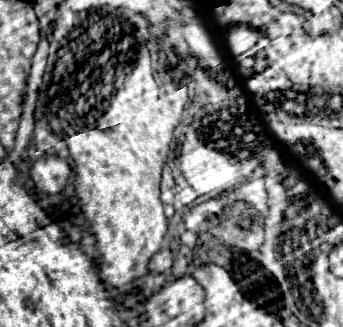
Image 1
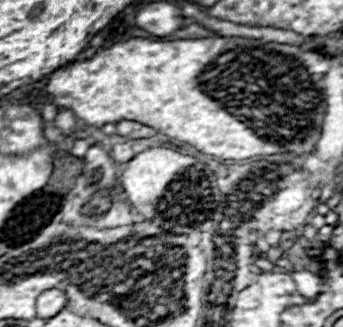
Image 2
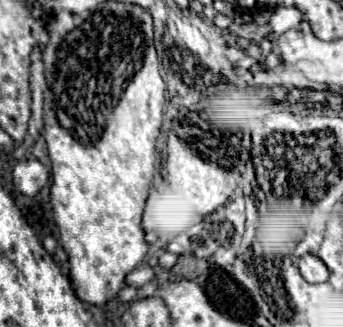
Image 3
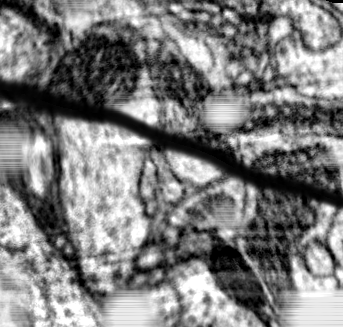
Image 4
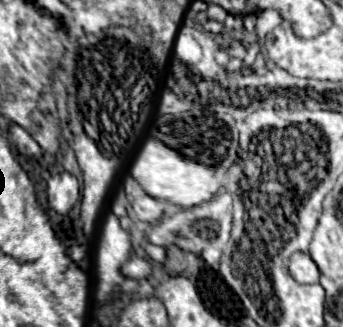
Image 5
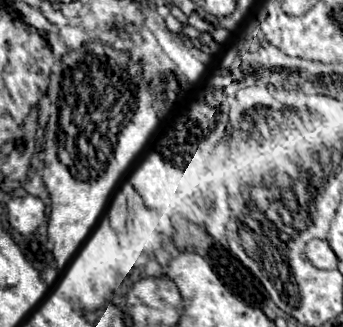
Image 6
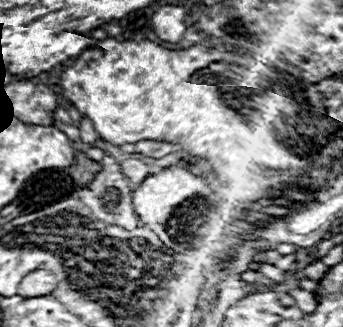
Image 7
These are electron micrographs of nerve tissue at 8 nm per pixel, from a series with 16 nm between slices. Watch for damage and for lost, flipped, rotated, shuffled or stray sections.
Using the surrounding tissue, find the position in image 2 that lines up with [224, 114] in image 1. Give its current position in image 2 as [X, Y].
[205, 190]

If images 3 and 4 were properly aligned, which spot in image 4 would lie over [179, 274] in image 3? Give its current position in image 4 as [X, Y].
[185, 251]

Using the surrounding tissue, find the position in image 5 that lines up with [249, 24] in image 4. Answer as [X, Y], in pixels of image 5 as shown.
[236, 18]

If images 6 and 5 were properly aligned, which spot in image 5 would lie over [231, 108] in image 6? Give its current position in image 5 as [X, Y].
[239, 133]

